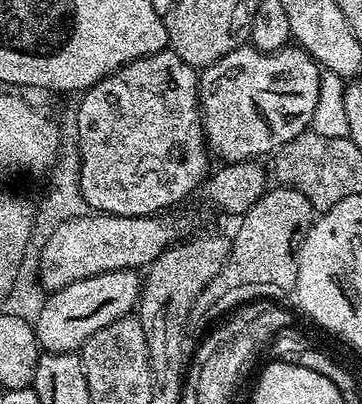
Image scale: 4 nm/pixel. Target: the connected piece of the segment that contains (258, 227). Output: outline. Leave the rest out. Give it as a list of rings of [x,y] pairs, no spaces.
[[[274,186],[267,190],[246,211],[245,216],[237,221],[238,233],[233,233],[228,262],[220,270],[220,274],[216,274],[216,278],[212,278],[208,286],[204,286],[200,298],[196,298],[192,306],[194,324],[205,324],[210,328],[225,312],[230,312],[249,300],[262,300],[265,296],[286,296],[289,292],[291,295],[298,287],[298,248],[315,219],[316,210],[312,202],[308,202],[308,198],[300,194],[300,190],[285,186]]]

